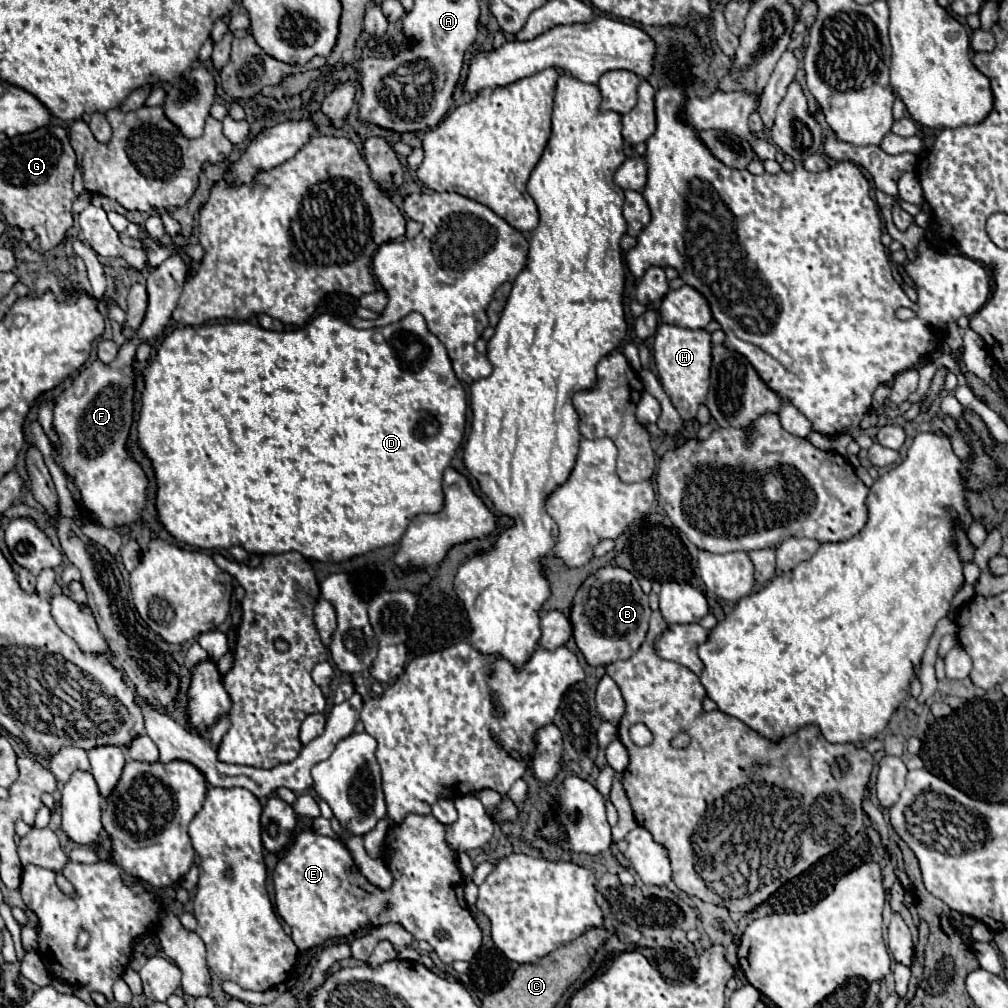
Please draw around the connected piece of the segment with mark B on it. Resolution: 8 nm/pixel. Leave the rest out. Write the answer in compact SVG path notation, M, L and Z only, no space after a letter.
M605 566L593 572L575 594L571 608L573 638L577 642L577 648L583 652L587 664L607 666L615 660L629 658L639 650L647 634L649 616L649 600L647 594L641 590L637 578L625 568Z

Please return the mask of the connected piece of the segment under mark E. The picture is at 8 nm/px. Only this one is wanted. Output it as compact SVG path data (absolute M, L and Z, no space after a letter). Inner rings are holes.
M407 814L401 824L389 828L383 840L383 862L393 874L393 884L391 888L383 890L371 884L361 874L355 860L351 858L349 848L343 846L339 840L321 836L315 830L303 830L295 838L293 846L283 854L273 872L275 906L285 924L289 924L291 938L297 944L297 948L309 950L331 938L347 938L361 928L395 922L401 924L415 940L427 940L445 964L453 964L455 960L473 960L481 946L481 930L475 924L463 898L465 878L457 866L457 852L445 840L445 832L447 824L433 818L433 814Z

